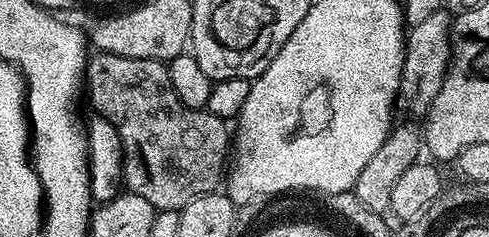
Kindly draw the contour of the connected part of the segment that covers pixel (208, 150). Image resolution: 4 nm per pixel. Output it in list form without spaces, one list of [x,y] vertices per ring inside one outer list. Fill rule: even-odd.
[[[93,52],[88,58],[86,66],[86,97],[92,100],[92,105],[96,108],[95,112],[101,117],[105,117],[110,123],[114,123],[114,127],[118,131],[118,135],[122,139],[122,151],[124,152],[124,189],[134,195],[142,195],[142,199],[146,199],[146,203],[150,203],[157,211],[161,209],[175,209],[177,211],[185,209],[190,202],[198,199],[207,193],[217,192],[221,188],[222,182],[226,177],[226,162],[230,157],[230,129],[226,126],[225,118],[208,112],[207,108],[191,109],[186,107],[186,103],[182,103],[182,99],[178,99],[178,95],[174,91],[174,87],[170,83],[170,75],[168,74],[167,64],[163,61],[155,61],[154,59],[130,59],[126,55],[114,55],[113,53]]]

